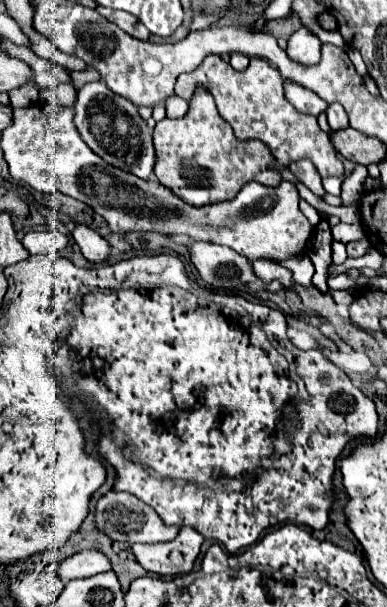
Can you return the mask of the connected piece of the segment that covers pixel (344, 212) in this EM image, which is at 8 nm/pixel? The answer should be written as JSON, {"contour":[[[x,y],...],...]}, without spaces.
{"contour":[[[301,182],[297,183],[297,189],[299,195],[302,199],[306,200],[320,213],[326,215],[336,215],[340,218],[342,222],[345,223],[356,223],[360,221],[360,214],[357,207],[350,206],[332,206],[327,204],[325,201],[320,200],[316,195],[314,195],[305,185]]]}

